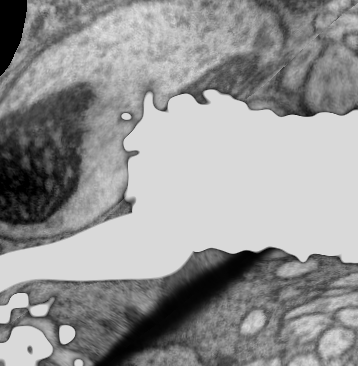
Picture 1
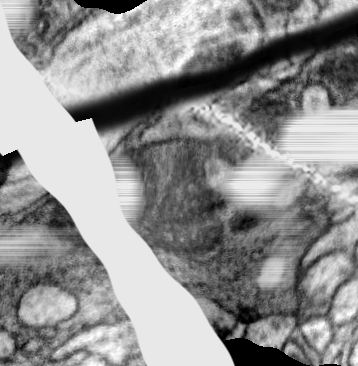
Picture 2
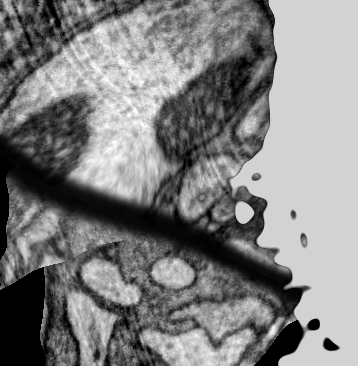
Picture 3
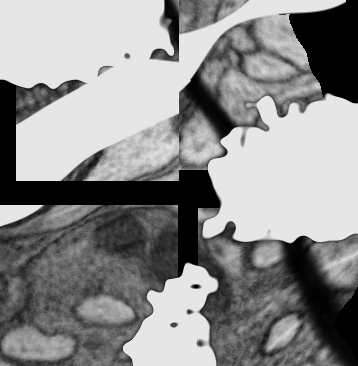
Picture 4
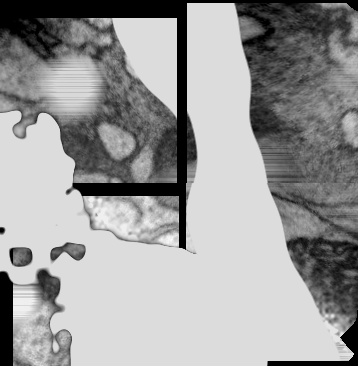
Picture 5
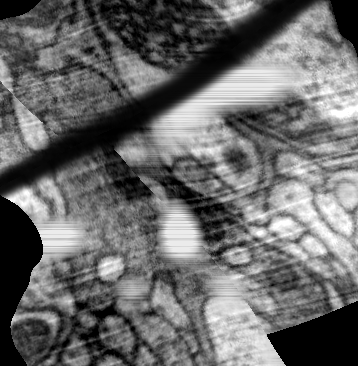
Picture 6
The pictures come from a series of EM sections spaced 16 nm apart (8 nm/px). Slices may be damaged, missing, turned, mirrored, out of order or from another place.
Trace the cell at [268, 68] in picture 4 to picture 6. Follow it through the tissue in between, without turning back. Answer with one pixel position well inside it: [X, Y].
[338, 218]

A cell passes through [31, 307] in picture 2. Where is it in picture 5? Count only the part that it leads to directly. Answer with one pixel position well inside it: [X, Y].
[357, 133]

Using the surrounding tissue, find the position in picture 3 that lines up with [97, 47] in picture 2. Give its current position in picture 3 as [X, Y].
[107, 50]

